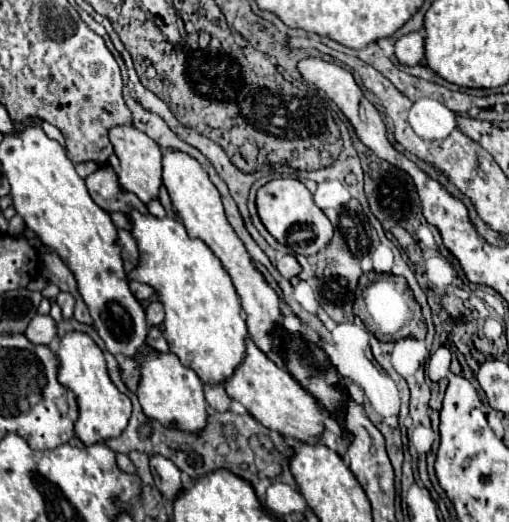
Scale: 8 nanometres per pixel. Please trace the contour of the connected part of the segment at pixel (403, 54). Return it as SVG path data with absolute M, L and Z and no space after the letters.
M409 33L395 43L395 55L401 65L421 65L425 59L425 39L421 33Z

